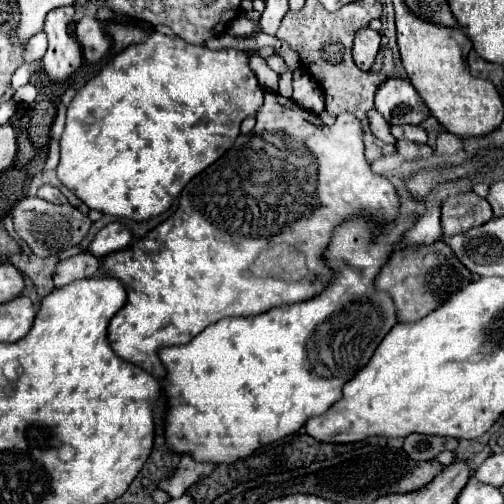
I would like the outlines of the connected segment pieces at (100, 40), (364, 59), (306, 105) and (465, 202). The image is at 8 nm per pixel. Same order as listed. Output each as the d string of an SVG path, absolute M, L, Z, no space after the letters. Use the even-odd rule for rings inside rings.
M84 16L76 24L76 38L88 62L98 62L110 50L110 38L106 36L102 24L96 18Z
M370 28L360 30L354 38L354 62L356 62L356 66L360 70L368 72L374 64L378 48L380 48L380 34L370 30Z
M294 70L294 96L292 100L300 104L300 108L308 110L308 112L314 112L314 114L320 114L324 110L324 94L322 90L318 88L316 80L304 72L304 70Z
M472 190L448 196L442 202L442 232L444 232L444 236L464 234L470 228L486 224L488 220L492 220L492 208L490 208L488 200L480 198Z

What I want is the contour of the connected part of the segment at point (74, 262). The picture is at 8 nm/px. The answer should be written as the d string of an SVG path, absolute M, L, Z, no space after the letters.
M82 252L76 256L70 256L66 260L62 260L56 266L56 274L54 274L54 284L58 286L66 286L70 282L82 280L82 278L92 278L98 272L100 264L98 258L92 256L90 252Z

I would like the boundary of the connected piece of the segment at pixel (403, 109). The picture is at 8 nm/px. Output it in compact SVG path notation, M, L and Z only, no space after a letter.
M388 78L376 92L376 110L388 124L422 124L430 110L416 92L416 88L404 78Z

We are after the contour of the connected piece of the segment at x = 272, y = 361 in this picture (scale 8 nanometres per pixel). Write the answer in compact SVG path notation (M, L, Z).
M354 214L334 228L332 240L324 252L324 262L334 270L328 288L304 302L272 308L256 316L224 318L210 324L184 346L160 348L164 362L166 394L166 448L176 454L188 454L198 462L232 464L248 458L260 446L272 444L298 432L310 416L324 414L342 398L342 386L362 370L372 358L382 338L398 324L398 310L388 292L374 286L380 268L388 262L394 244L418 220L420 214L396 218L388 228L378 230L366 214Z

